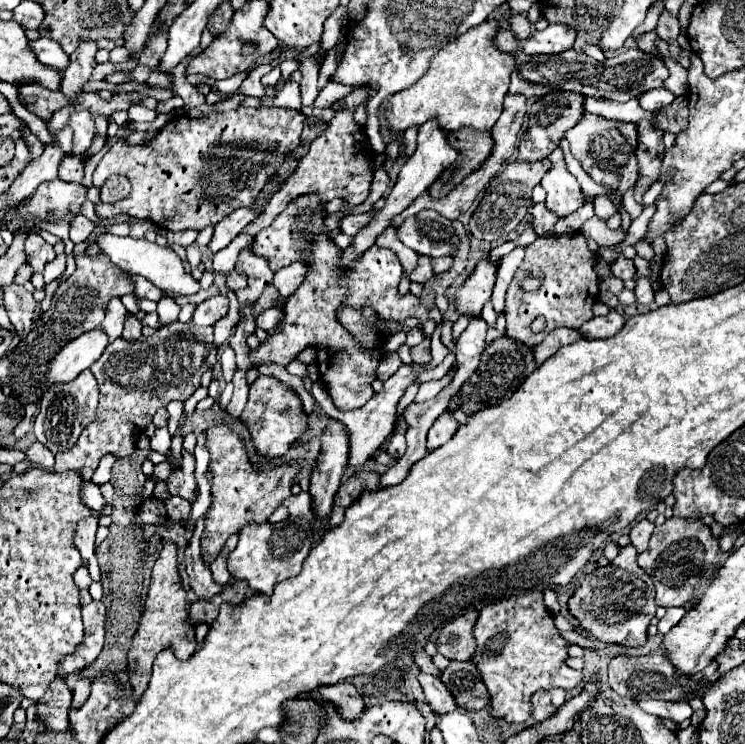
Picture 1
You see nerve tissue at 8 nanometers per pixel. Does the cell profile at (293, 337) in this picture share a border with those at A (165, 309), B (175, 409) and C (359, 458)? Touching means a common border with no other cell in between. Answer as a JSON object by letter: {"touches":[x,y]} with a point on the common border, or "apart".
{"A":"apart","B":"apart","C":{"touches":[334,403]}}

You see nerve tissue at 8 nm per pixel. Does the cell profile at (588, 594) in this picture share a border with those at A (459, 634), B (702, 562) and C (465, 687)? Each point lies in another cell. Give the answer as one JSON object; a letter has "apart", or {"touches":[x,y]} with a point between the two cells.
{"A":"apart","B":{"touches":[650,577]},"C":"apart"}

